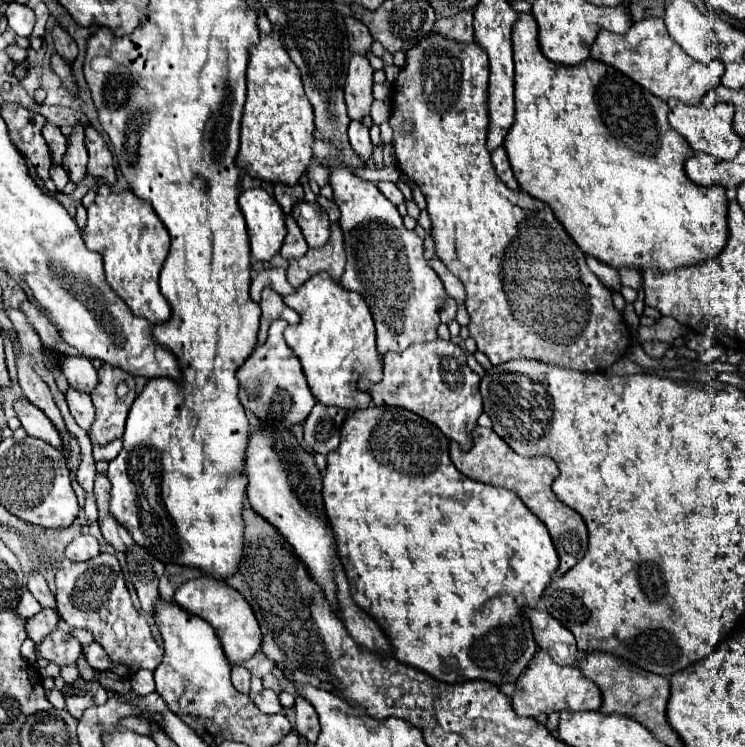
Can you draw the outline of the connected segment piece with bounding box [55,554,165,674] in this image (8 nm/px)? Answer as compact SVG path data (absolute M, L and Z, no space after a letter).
M97 554L87 562L71 562L63 558L55 568L55 586L55 600L61 618L73 628L91 630L95 642L105 648L115 666L135 674L141 668L155 670L161 664L165 652L155 642L147 620L133 608L121 564L113 554Z

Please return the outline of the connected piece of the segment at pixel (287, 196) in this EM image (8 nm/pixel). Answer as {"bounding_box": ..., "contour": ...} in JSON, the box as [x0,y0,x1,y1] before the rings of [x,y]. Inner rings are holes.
{"bounding_box":[275,184,303,214],"contour":[[[275,184],[275,200],[281,204],[283,212],[289,214],[291,208],[303,200],[303,188],[301,184],[297,186],[287,186],[287,184]]]}

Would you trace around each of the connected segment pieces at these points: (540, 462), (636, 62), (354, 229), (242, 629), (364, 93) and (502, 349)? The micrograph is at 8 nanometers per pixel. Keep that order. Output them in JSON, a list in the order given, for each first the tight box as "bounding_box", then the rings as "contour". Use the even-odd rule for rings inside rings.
[{"bounding_box":[449,426,587,576],"contour":[[[477,426],[473,430],[473,448],[469,452],[459,450],[459,446],[451,440],[449,456],[455,464],[455,468],[461,474],[465,474],[467,478],[513,490],[523,500],[523,504],[547,526],[547,530],[553,538],[553,544],[557,548],[557,554],[561,558],[557,576],[563,576],[567,570],[571,570],[583,558],[583,554],[587,550],[587,526],[585,526],[585,520],[581,518],[581,514],[577,514],[563,502],[559,502],[557,496],[553,494],[551,482],[559,474],[559,468],[551,458],[547,458],[547,456],[523,458],[517,452],[513,452],[491,428],[481,428],[481,426]]]},{"bounding_box":[591,18,724,106],"contour":[[[645,18],[641,22],[635,22],[623,36],[599,30],[597,40],[591,46],[591,58],[627,74],[631,80],[635,80],[639,86],[643,86],[661,100],[679,98],[681,102],[691,106],[699,104],[701,98],[721,82],[724,74],[724,64],[719,60],[701,64],[687,56],[681,46],[675,44],[667,34],[663,18]]]},{"bounding_box":[313,134,447,354],"contour":[[[315,134],[313,158],[317,158],[321,166],[331,170],[329,172],[329,184],[333,188],[333,200],[341,212],[339,224],[343,230],[345,252],[347,252],[347,266],[345,266],[345,272],[341,276],[341,286],[345,290],[355,290],[365,298],[365,302],[373,314],[373,320],[375,320],[379,354],[385,354],[391,350],[405,350],[413,342],[435,340],[437,338],[437,326],[439,326],[439,308],[445,302],[447,294],[445,294],[445,288],[443,288],[439,276],[423,258],[423,240],[415,232],[409,232],[403,226],[403,220],[401,220],[395,204],[391,204],[381,194],[377,184],[367,182],[367,180],[359,178],[357,174],[353,174],[345,166],[345,162],[339,158],[339,154],[341,152],[333,142],[327,142],[323,136]]]},{"bounding_box":[173,576,263,664],"contour":[[[209,576],[189,580],[179,586],[173,600],[183,610],[187,610],[193,616],[203,618],[205,622],[209,622],[215,628],[215,634],[219,636],[225,656],[231,664],[243,664],[261,648],[261,638],[263,638],[261,628],[259,628],[259,622],[257,622],[249,602],[243,598],[243,594],[239,594],[235,588],[227,586],[225,582],[209,578]]]},{"bounding_box":[345,54,373,120],"contour":[[[353,54],[349,62],[349,72],[345,80],[345,102],[351,120],[361,120],[369,114],[373,94],[373,68],[363,54]]]},{"bounding_box":[389,30,629,372],"contour":[[[431,30],[427,38],[407,50],[407,64],[393,82],[389,118],[389,124],[395,130],[393,146],[399,162],[397,166],[417,182],[427,200],[435,252],[463,282],[467,292],[465,308],[471,318],[469,336],[493,366],[525,356],[575,370],[605,372],[629,346],[625,322],[613,306],[611,290],[607,290],[587,268],[583,250],[573,242],[551,208],[523,190],[513,192],[495,174],[491,154],[485,146],[489,124],[487,80],[489,58],[475,42],[455,42]],[[403,122],[409,122],[413,130],[403,132]]]}]

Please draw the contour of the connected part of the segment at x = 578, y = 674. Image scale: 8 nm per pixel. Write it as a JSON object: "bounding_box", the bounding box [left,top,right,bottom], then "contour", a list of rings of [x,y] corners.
{"bounding_box":[511,650,603,716],"contour":[[[539,650],[531,660],[531,664],[527,666],[527,670],[517,680],[511,702],[519,716],[537,716],[563,710],[599,710],[603,698],[599,686],[589,678],[585,678],[577,664],[559,666],[551,660],[547,650]]]}

